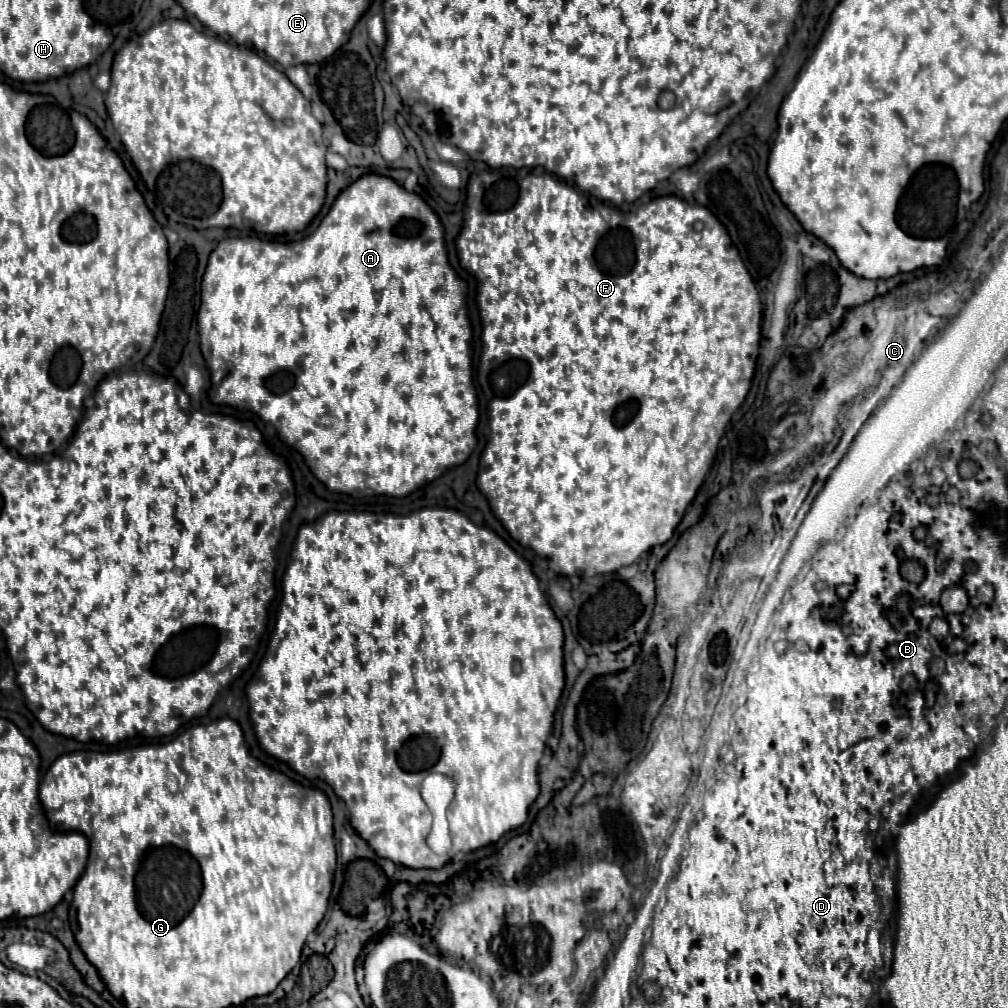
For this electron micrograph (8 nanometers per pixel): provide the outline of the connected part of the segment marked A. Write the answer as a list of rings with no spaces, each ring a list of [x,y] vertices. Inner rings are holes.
[[[367,173],[343,189],[317,231],[297,243],[263,241],[259,237],[233,237],[219,241],[203,275],[203,307],[199,307],[197,315],[199,333],[203,333],[201,353],[211,371],[209,397],[213,403],[253,411],[261,419],[269,421],[279,431],[281,439],[305,457],[309,469],[331,491],[347,493],[353,497],[365,493],[405,497],[439,477],[445,469],[465,463],[477,445],[475,427],[479,421],[479,409],[475,405],[477,395],[471,383],[471,337],[463,337],[463,323],[465,329],[469,325],[465,291],[465,281],[457,277],[449,265],[445,229],[437,213],[423,201],[423,197],[409,193],[391,177]]]

